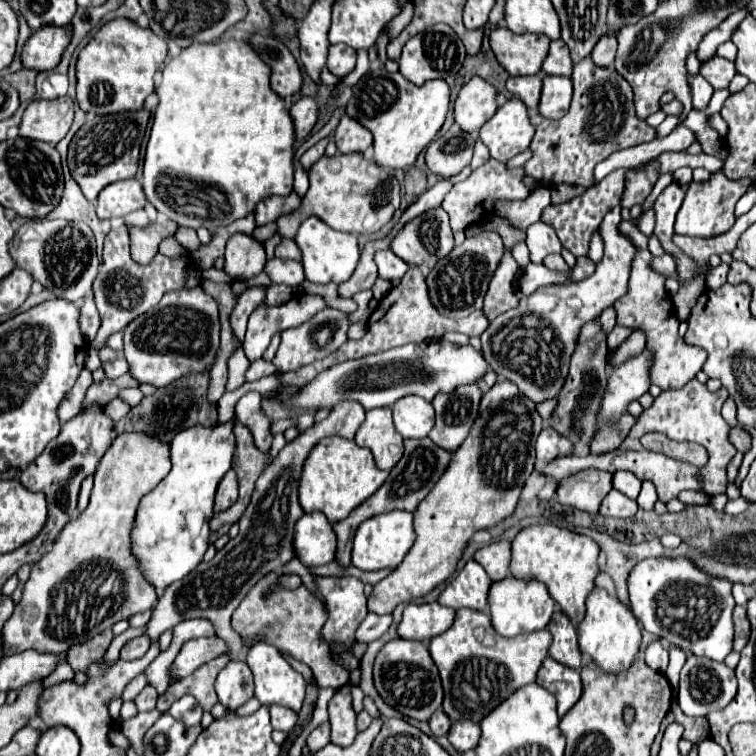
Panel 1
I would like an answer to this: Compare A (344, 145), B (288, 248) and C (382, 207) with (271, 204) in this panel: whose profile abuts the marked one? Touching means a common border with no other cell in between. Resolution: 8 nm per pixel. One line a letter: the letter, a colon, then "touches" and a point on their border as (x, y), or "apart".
A: apart
B: apart
C: touches (291, 210)

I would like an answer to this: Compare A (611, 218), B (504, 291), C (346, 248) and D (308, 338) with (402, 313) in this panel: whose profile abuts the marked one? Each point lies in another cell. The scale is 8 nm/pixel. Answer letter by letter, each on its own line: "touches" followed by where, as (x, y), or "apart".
A: touches (485, 328)
B: touches (485, 315)
C: apart
D: touches (315, 360)

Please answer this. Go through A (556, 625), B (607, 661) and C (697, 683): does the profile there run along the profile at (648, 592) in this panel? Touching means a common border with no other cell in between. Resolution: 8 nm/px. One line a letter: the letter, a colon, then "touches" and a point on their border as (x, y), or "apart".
A: apart
B: touches (635, 618)
C: touches (708, 657)

